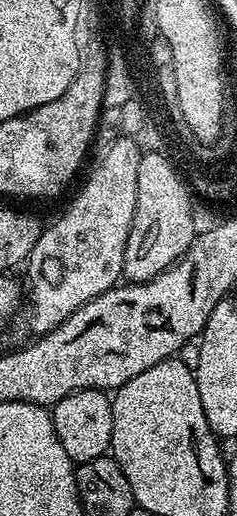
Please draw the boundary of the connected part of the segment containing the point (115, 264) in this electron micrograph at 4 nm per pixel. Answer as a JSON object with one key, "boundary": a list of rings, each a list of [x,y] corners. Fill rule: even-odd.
{"boundary":[[[120,136],[113,142],[108,152],[96,160],[96,166],[62,216],[52,226],[47,225],[43,229],[40,240],[33,246],[26,261],[26,299],[22,310],[22,317],[33,335],[41,336],[54,330],[72,312],[110,290],[123,277],[124,248],[134,219],[136,179],[143,155],[141,145],[135,142],[130,136]]]}

